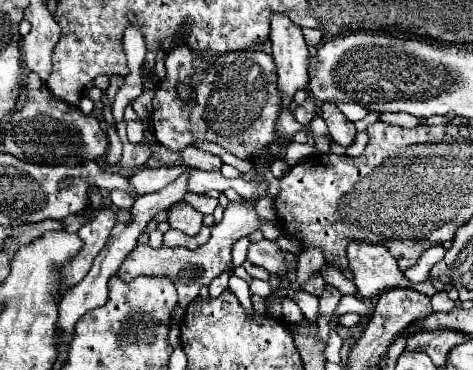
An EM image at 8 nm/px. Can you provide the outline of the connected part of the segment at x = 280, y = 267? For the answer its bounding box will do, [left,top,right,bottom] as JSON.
[248,240,290,276]

